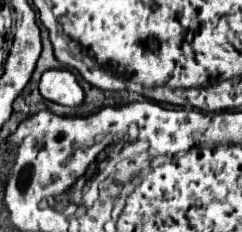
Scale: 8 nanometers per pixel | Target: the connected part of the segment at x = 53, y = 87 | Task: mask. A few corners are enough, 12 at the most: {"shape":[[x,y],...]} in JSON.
{"shape":[[68,69],[46,71],[40,93],[48,101],[78,107],[84,89]]}

